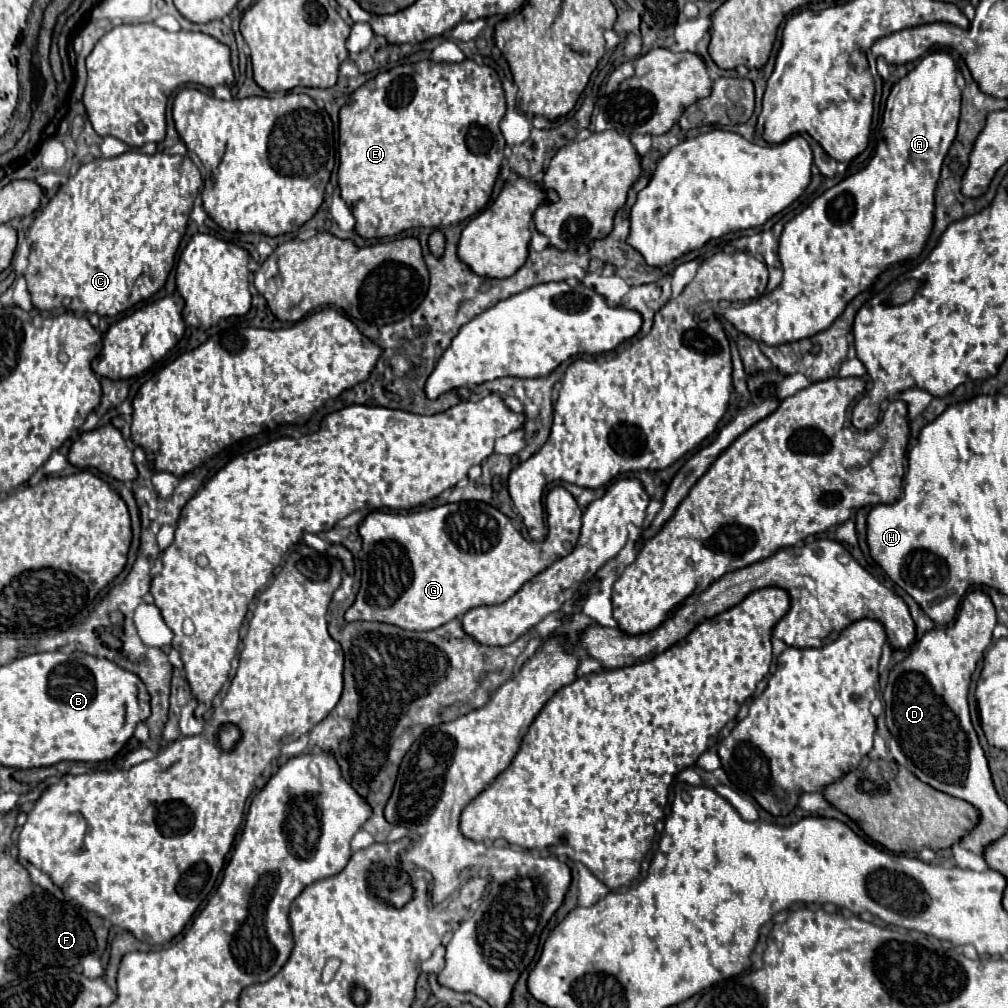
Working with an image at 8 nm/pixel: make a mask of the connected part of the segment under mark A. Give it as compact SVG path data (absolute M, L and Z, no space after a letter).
M946 51L930 53L895 85L886 102L881 123L882 137L872 163L824 191L784 225L778 242L778 257L784 271L782 285L756 303L740 307L732 305L724 311L724 317L744 335L756 341L760 339L766 345L812 337L814 333L828 329L844 307L858 293L866 291L882 271L894 263L912 261L922 253L934 225L934 193L940 167L956 137L960 117L960 89L956 85L954 59Z

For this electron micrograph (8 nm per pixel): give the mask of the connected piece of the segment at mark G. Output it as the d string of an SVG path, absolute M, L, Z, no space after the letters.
M554 487L546 495L545 510L548 533L543 541L525 539L504 513L482 501L462 501L408 513L371 512L358 529L366 565L362 567L362 585L356 601L344 615L346 621L382 621L408 631L432 631L462 617L472 607L504 603L526 581L552 565L558 557L568 555L576 546L582 525L582 511L576 499L564 487Z

